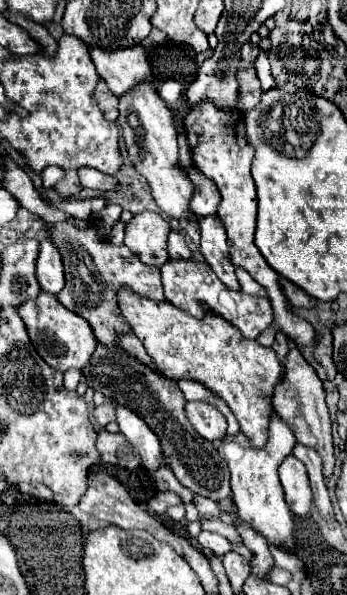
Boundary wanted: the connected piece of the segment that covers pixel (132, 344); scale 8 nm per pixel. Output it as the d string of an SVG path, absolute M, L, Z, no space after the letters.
M127 334L127 336L123 336L123 338L121 338L121 348L123 348L125 352L133 354L133 356L135 356L137 360L141 360L145 366L149 366L149 368L153 368L153 370L157 372L157 366L153 364L151 356L145 352L143 344L137 340L137 336L135 336L135 334Z

